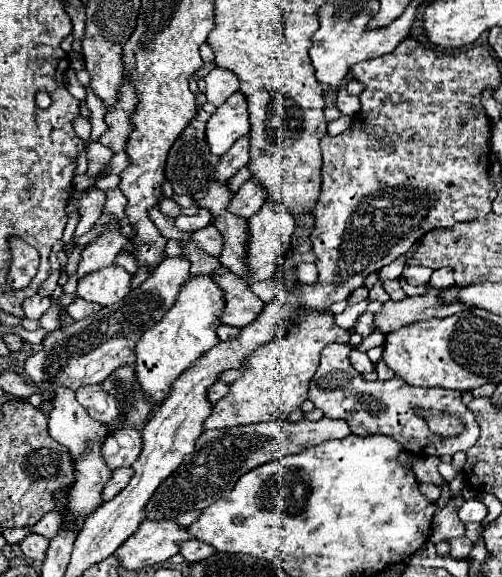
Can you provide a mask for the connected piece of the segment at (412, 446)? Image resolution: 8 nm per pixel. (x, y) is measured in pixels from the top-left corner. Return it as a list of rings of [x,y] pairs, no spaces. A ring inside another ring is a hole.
[[[331,342],[321,352],[321,364],[319,370],[313,376],[313,382],[309,386],[309,400],[325,412],[327,418],[343,418],[349,422],[351,432],[365,436],[365,434],[385,434],[395,438],[405,446],[405,450],[413,456],[443,456],[443,454],[455,454],[457,450],[471,448],[479,438],[479,426],[475,422],[473,412],[461,402],[461,392],[457,390],[443,390],[443,388],[417,388],[407,386],[401,378],[385,380],[385,382],[365,382],[359,372],[347,362],[347,354],[351,354],[351,344],[339,344]],[[417,410],[439,410],[447,414],[455,414],[463,420],[463,434],[459,438],[437,438],[437,434],[431,434],[431,428],[427,426],[427,420],[417,414]]]

